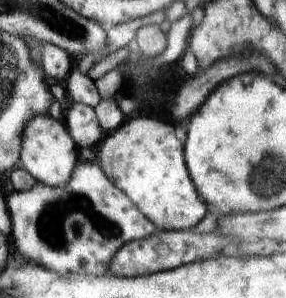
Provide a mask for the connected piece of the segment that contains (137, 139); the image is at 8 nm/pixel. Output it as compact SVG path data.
M133 114L126 118L126 121L117 130L111 132L104 139L101 147L96 149L98 165L106 177L109 177L110 181L113 181L113 184L126 194L136 209L143 213L158 231L182 231L194 228L208 212L206 204L202 201L201 195L194 187L188 173L183 147L184 144L178 140L176 129L170 121L156 119L156 117L144 117L144 115L136 117L136 114Z

